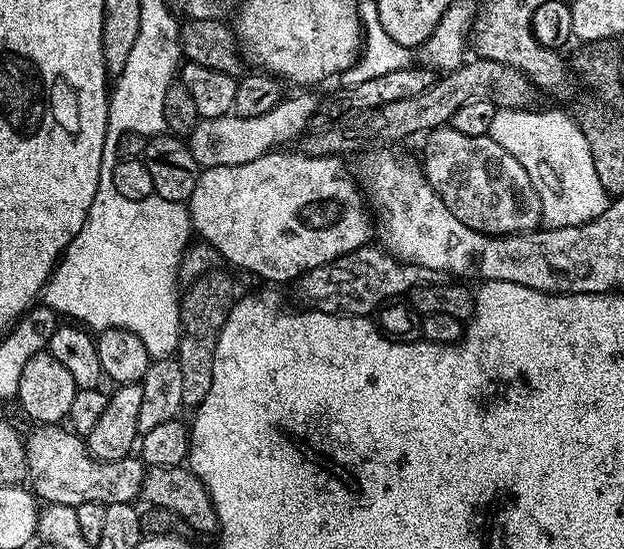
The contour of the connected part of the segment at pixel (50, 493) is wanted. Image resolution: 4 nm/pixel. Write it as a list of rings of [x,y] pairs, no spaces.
[[[45,426],[37,431],[41,432],[27,440],[27,476],[33,479],[32,491],[45,504],[133,504],[142,495],[147,468],[140,459],[127,455],[122,460],[96,461],[76,432],[61,426]]]

